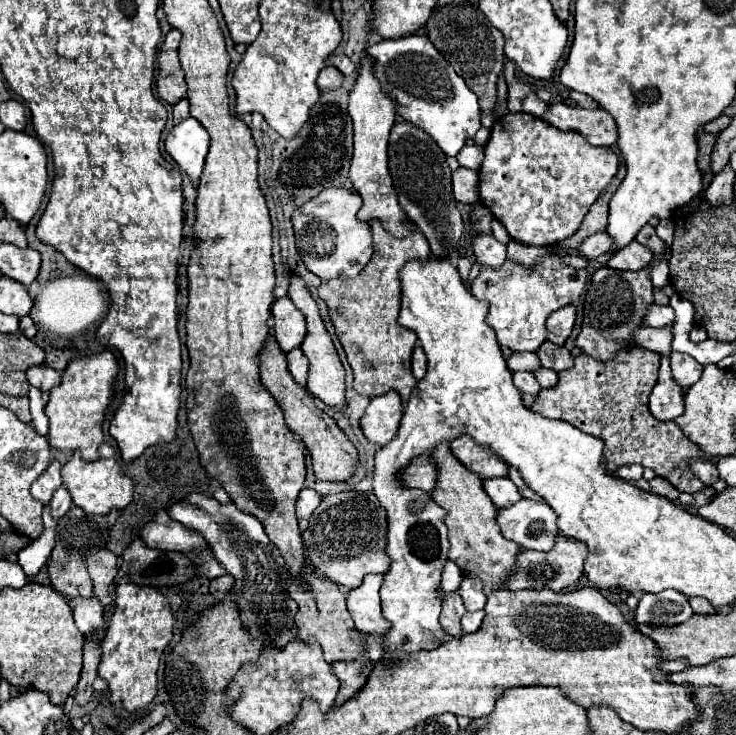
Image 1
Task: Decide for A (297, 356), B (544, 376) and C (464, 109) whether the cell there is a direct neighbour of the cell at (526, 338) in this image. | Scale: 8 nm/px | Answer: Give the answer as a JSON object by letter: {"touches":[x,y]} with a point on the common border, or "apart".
{"A":"apart","B":"apart","C":"apart"}

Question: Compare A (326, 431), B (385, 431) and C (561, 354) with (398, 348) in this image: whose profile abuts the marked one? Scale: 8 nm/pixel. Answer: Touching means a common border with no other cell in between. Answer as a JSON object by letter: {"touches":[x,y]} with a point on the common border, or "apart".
{"A":"apart","B":{"touches":[390,391]},"C":"apart"}

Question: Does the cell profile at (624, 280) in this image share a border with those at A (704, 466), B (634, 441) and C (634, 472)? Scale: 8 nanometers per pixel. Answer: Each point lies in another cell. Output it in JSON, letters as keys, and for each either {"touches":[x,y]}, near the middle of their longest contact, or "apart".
{"A":"apart","B":{"touches":[606,360]},"C":"apart"}

